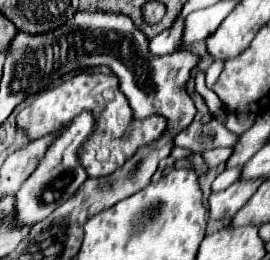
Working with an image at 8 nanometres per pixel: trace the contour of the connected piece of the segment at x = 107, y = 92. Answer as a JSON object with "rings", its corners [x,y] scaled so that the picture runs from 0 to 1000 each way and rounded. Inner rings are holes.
{"rings":[[[304,277],[296,292],[274,292],[207,338],[181,335],[141,354],[133,385],[67,431],[59,469],[67,469],[67,492],[96,500],[96,515],[126,538],[163,515],[222,500],[230,477],[267,469],[267,454],[281,454],[304,423],[341,423],[363,462],[356,508],[326,531],[326,546],[296,577],[304,631],[333,685],[370,685],[370,677],[415,669],[504,585],[504,569],[578,538],[615,492],[615,462],[600,446],[556,446],[526,469],[496,469],[489,415],[481,415],[467,369],[444,354],[437,300],[422,285],[333,292],[326,277]],[[459,515],[474,515],[474,523],[459,531]]]}

